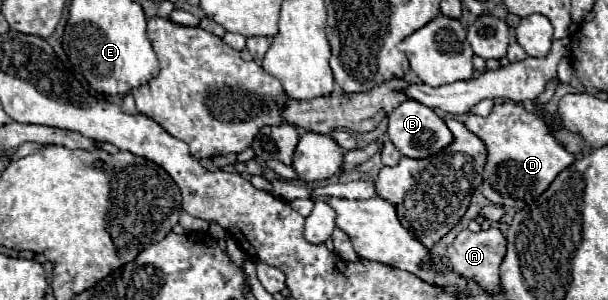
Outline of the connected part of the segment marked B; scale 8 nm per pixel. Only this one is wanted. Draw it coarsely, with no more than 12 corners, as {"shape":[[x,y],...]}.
{"shape":[[405,100],[387,134],[401,156],[429,158],[453,142],[431,108]]}

